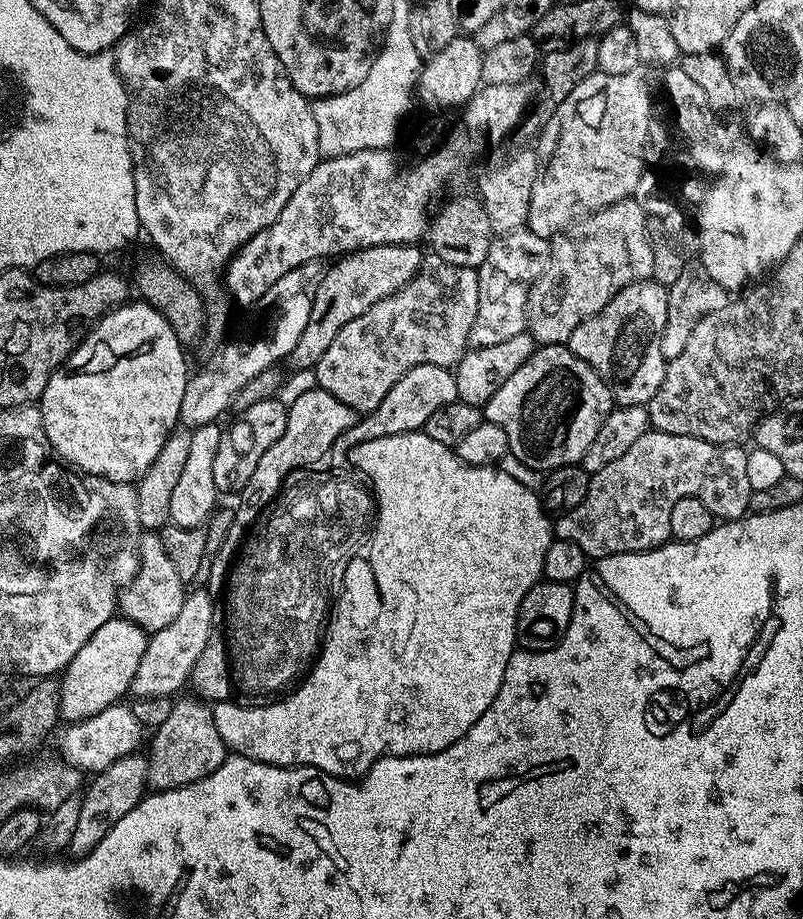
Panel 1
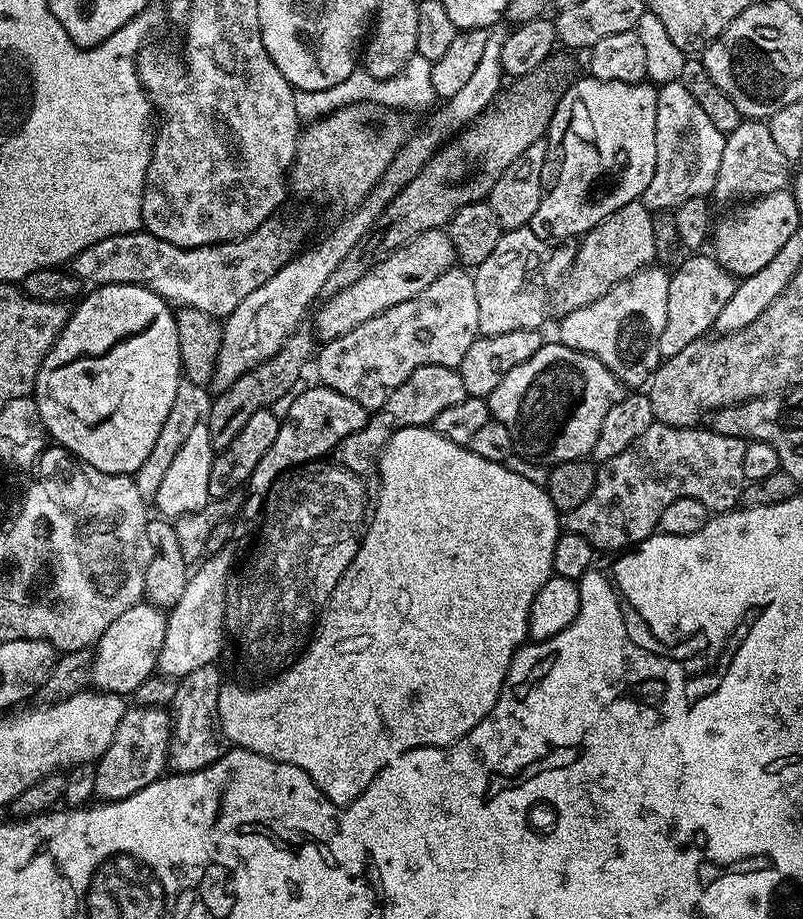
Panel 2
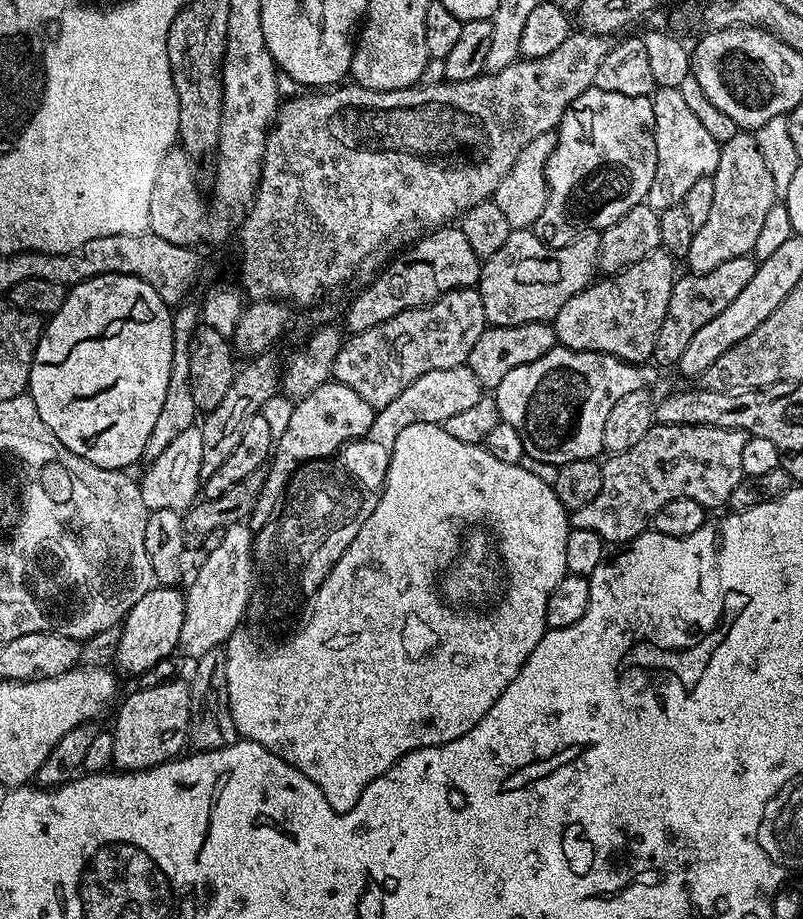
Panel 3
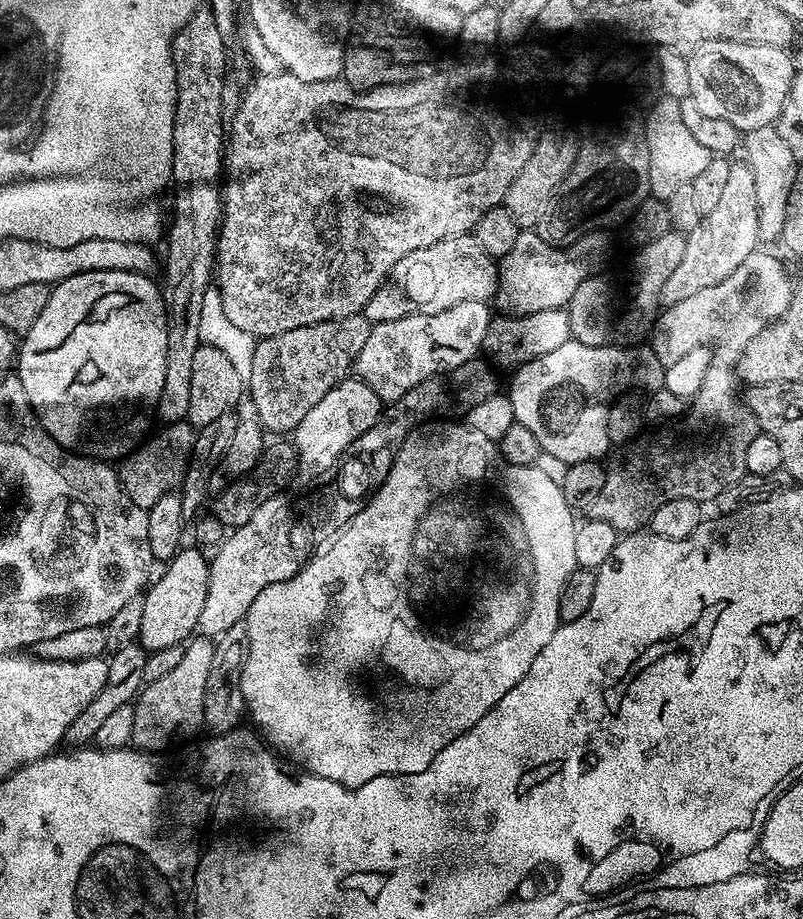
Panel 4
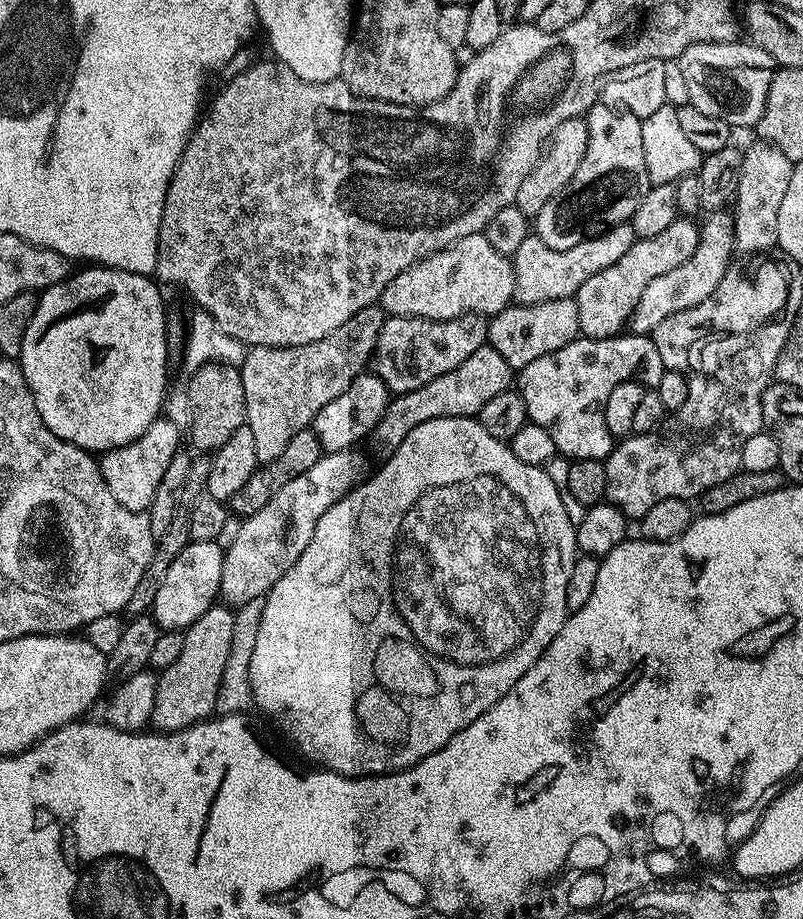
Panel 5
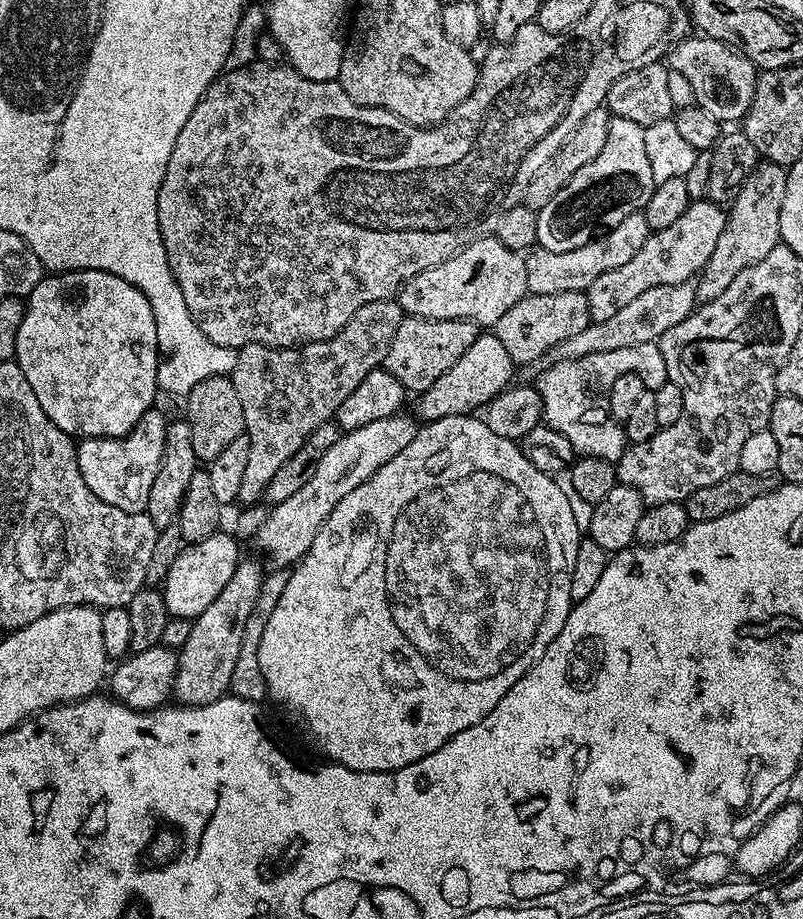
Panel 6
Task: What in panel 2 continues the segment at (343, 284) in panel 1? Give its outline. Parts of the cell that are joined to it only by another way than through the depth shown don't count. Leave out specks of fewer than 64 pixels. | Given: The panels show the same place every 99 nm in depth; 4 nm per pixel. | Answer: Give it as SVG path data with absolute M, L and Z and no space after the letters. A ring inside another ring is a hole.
M444 228L419 232L410 242L406 242L387 258L377 262L369 272L362 274L358 282L327 297L323 301L325 304L320 309L315 309L314 335L317 341L327 342L342 338L342 334L350 334L354 326L362 326L362 322L390 310L390 306L398 306L398 302L406 302L422 294L422 290L426 290L426 286L430 286L434 278L447 272L456 263L456 251Z

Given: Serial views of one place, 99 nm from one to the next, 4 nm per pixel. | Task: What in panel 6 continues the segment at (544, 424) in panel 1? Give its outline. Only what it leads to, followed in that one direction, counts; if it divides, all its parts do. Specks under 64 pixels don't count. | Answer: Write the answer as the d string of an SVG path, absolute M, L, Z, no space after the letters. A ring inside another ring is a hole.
M650 341L638 346L625 346L620 350L606 350L605 353L590 353L582 358L562 360L545 369L540 381L534 384L542 398L543 423L558 430L558 434L566 434L580 456L597 456L613 462L622 458L626 447L621 421L613 418L610 410L610 386L614 386L614 378L627 372L637 372L649 392L657 392L661 386L669 383L666 358L662 358L662 350Z

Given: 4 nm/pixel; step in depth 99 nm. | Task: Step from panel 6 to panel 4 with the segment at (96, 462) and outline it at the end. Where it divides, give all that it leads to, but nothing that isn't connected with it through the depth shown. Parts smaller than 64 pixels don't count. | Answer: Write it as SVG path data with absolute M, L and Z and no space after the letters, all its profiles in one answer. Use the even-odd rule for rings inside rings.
M189 422L172 432L157 435L137 456L126 465L126 481L134 502L146 509L153 508L158 502L179 497L190 482L190 470L198 458L200 428Z

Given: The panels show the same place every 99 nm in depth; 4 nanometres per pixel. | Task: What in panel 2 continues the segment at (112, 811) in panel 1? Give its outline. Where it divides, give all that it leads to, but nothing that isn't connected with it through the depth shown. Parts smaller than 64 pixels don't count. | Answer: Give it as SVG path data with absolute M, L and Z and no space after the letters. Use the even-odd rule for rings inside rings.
M164 706L129 707L114 730L110 746L95 761L97 778L94 781L95 799L100 802L125 800L138 790L160 779L168 768L168 747L172 737L172 716Z

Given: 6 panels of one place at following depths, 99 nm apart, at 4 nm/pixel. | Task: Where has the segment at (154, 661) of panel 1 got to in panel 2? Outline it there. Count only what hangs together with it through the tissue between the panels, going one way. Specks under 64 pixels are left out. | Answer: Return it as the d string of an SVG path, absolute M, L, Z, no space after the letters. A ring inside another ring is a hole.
M225 550L208 556L199 561L189 575L182 598L178 598L178 602L167 613L166 639L162 642L156 663L159 675L179 678L190 674L190 670L198 670L198 666L219 661L220 647L226 644L226 586L234 568L230 553L231 551Z

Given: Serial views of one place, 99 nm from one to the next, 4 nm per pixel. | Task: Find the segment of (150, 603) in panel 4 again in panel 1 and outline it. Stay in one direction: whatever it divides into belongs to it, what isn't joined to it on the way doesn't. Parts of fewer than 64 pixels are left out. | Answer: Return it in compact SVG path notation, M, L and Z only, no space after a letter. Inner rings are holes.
M113 618L98 626L90 642L74 654L59 677L61 717L68 722L85 720L106 710L111 704L123 701L124 695L129 695L138 662L142 662L142 654L146 654L148 637L149 633L144 629L123 618Z

